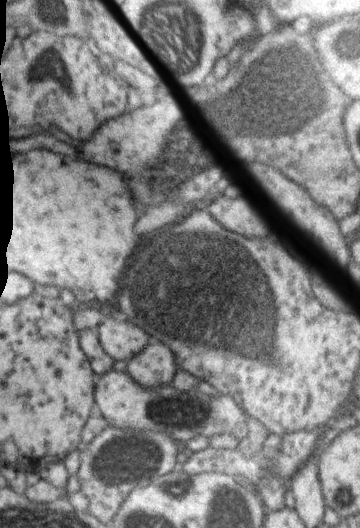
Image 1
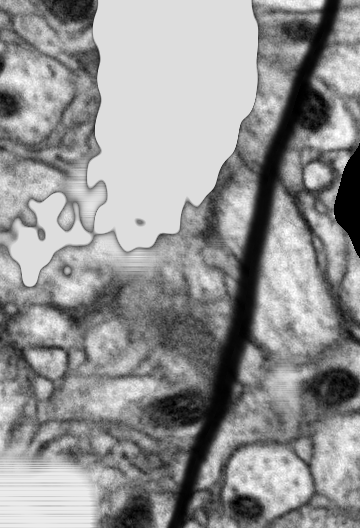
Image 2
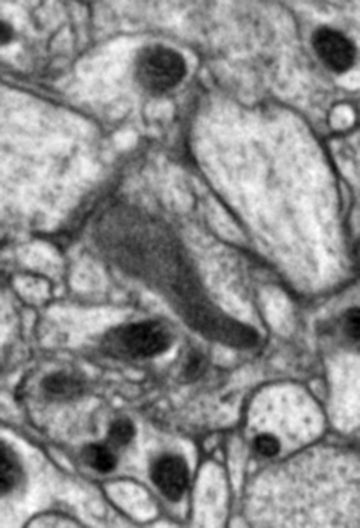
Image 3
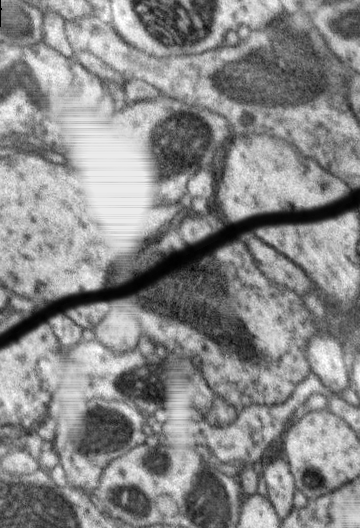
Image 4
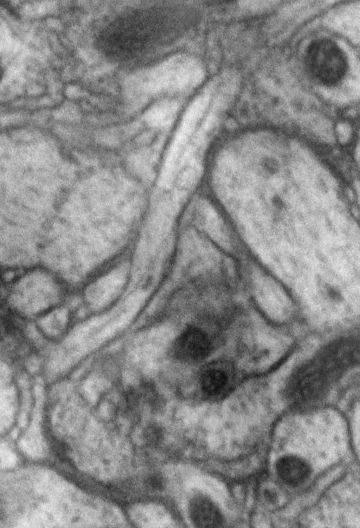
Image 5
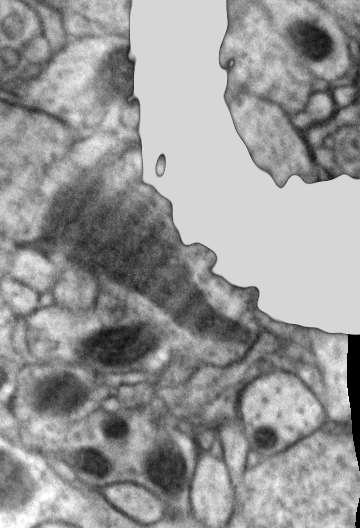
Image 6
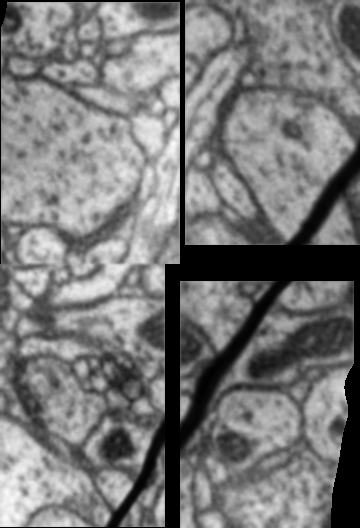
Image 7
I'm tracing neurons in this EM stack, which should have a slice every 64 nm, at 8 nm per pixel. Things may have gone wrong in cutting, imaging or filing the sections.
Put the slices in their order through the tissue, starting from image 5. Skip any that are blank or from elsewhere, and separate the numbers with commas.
5, 7, 2, 3, 6, 4, 1

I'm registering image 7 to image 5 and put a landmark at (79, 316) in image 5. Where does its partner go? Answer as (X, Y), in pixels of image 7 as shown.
(60, 276)

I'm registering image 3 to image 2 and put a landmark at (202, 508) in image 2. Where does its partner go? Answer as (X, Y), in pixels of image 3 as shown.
(221, 448)

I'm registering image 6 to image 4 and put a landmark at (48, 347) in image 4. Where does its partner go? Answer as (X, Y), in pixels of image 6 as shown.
(5, 315)

